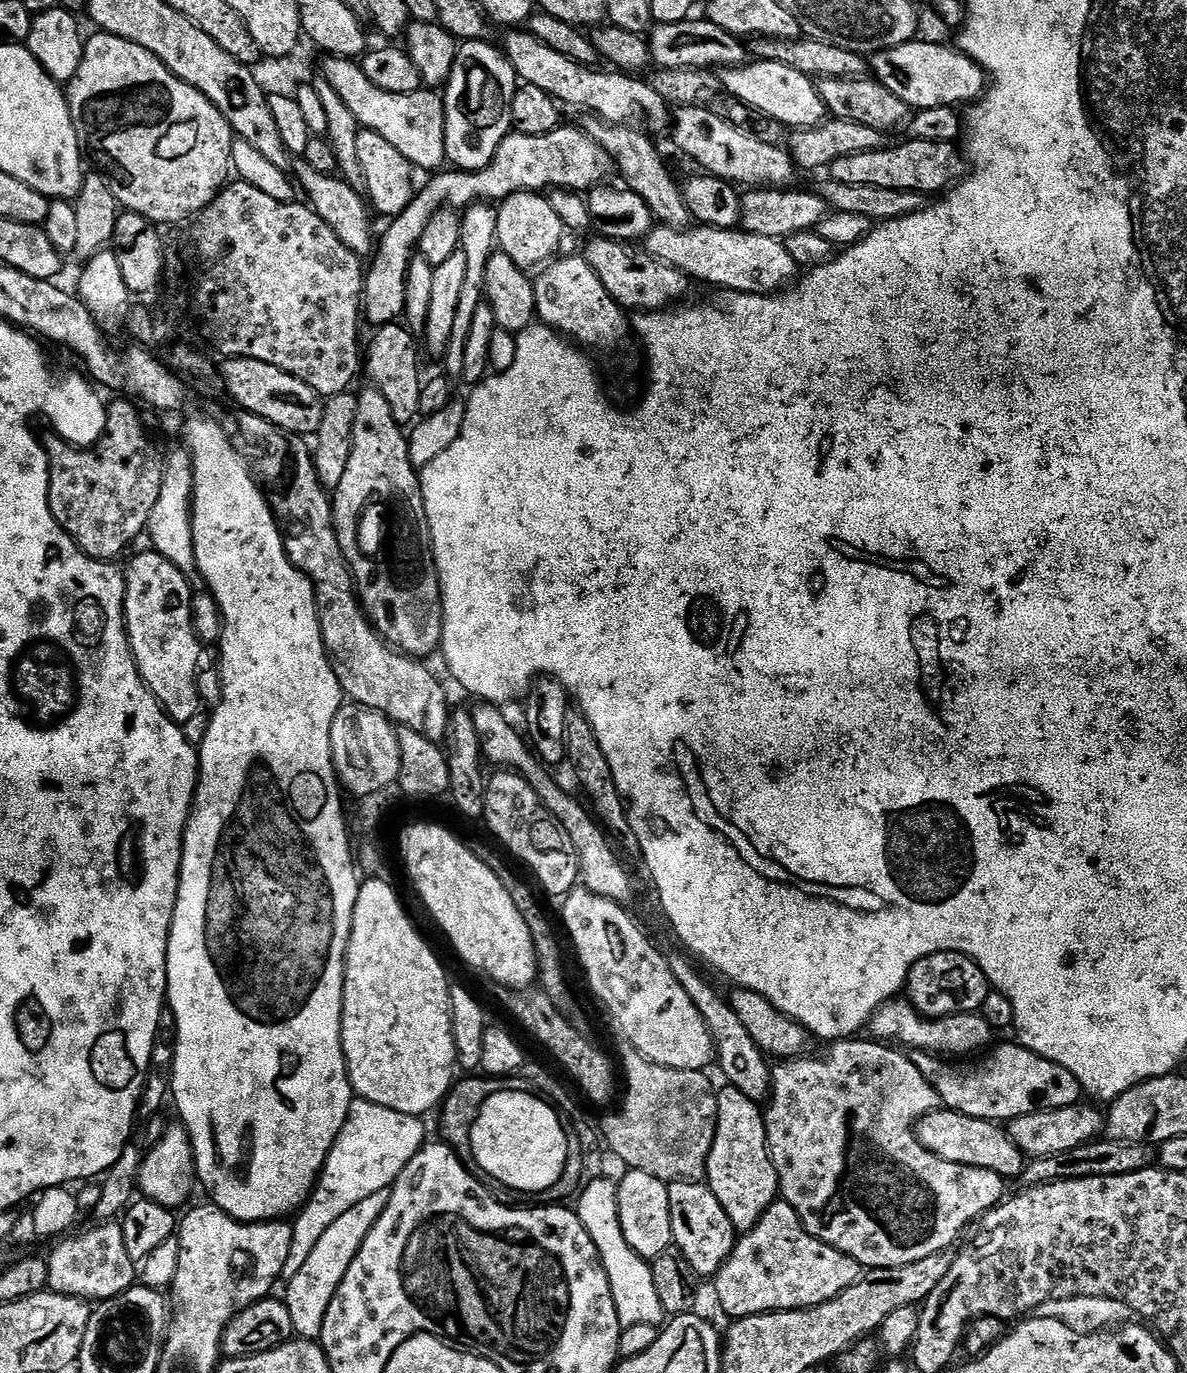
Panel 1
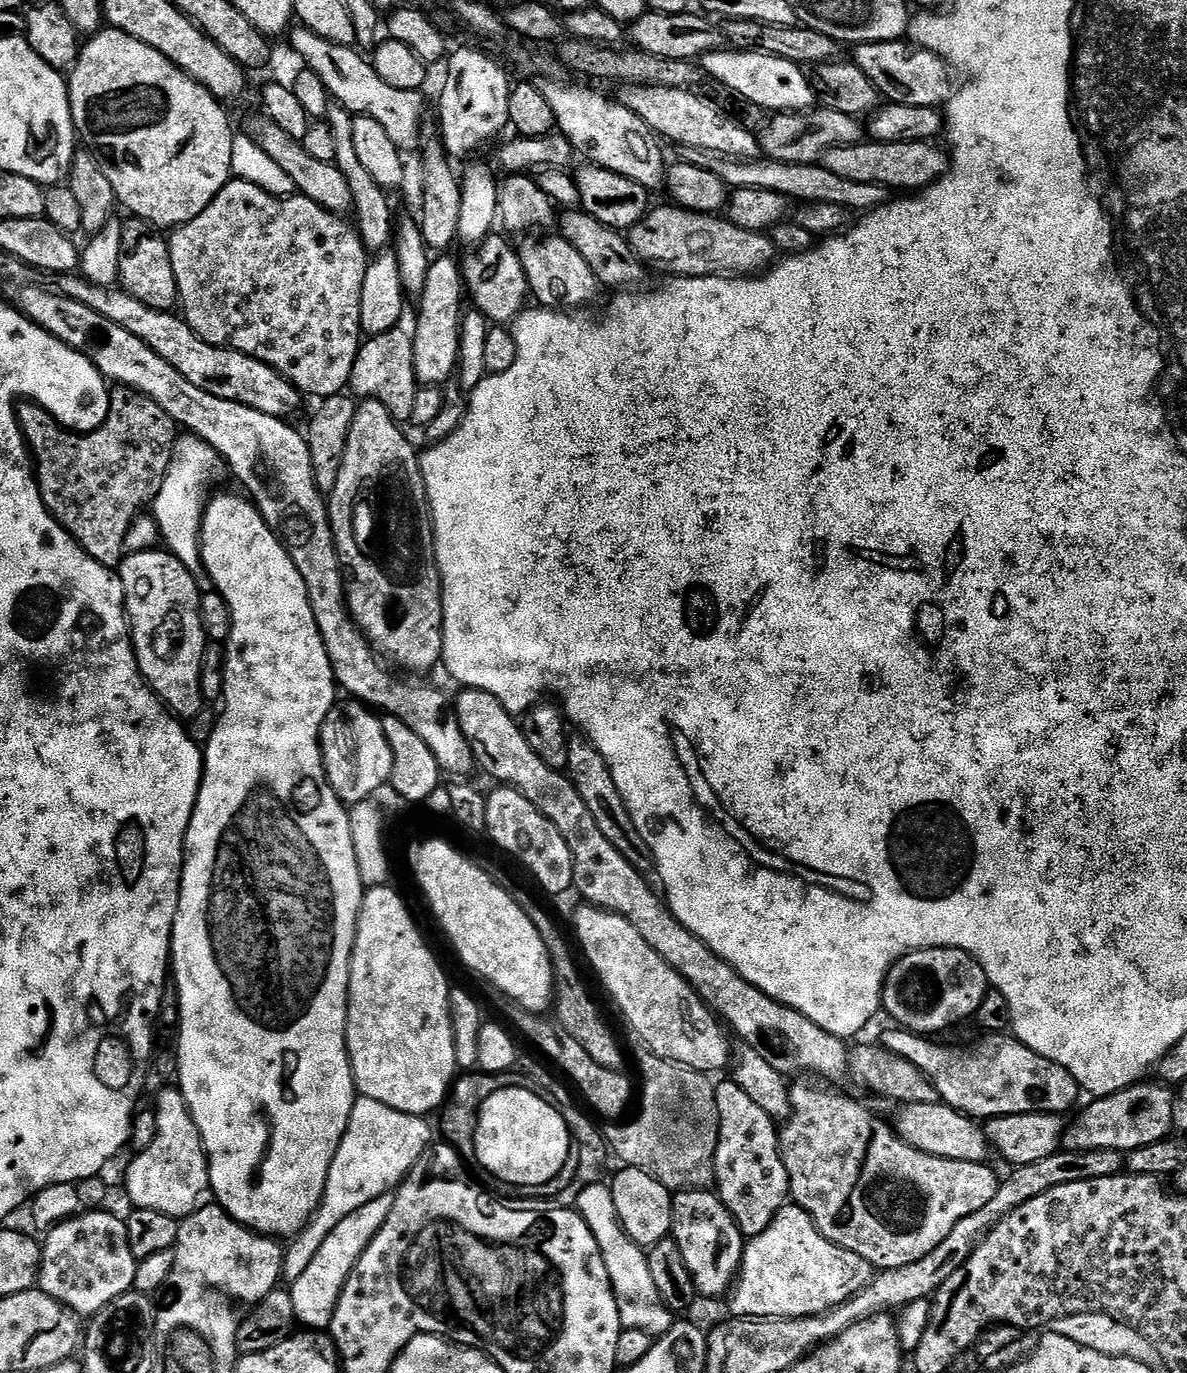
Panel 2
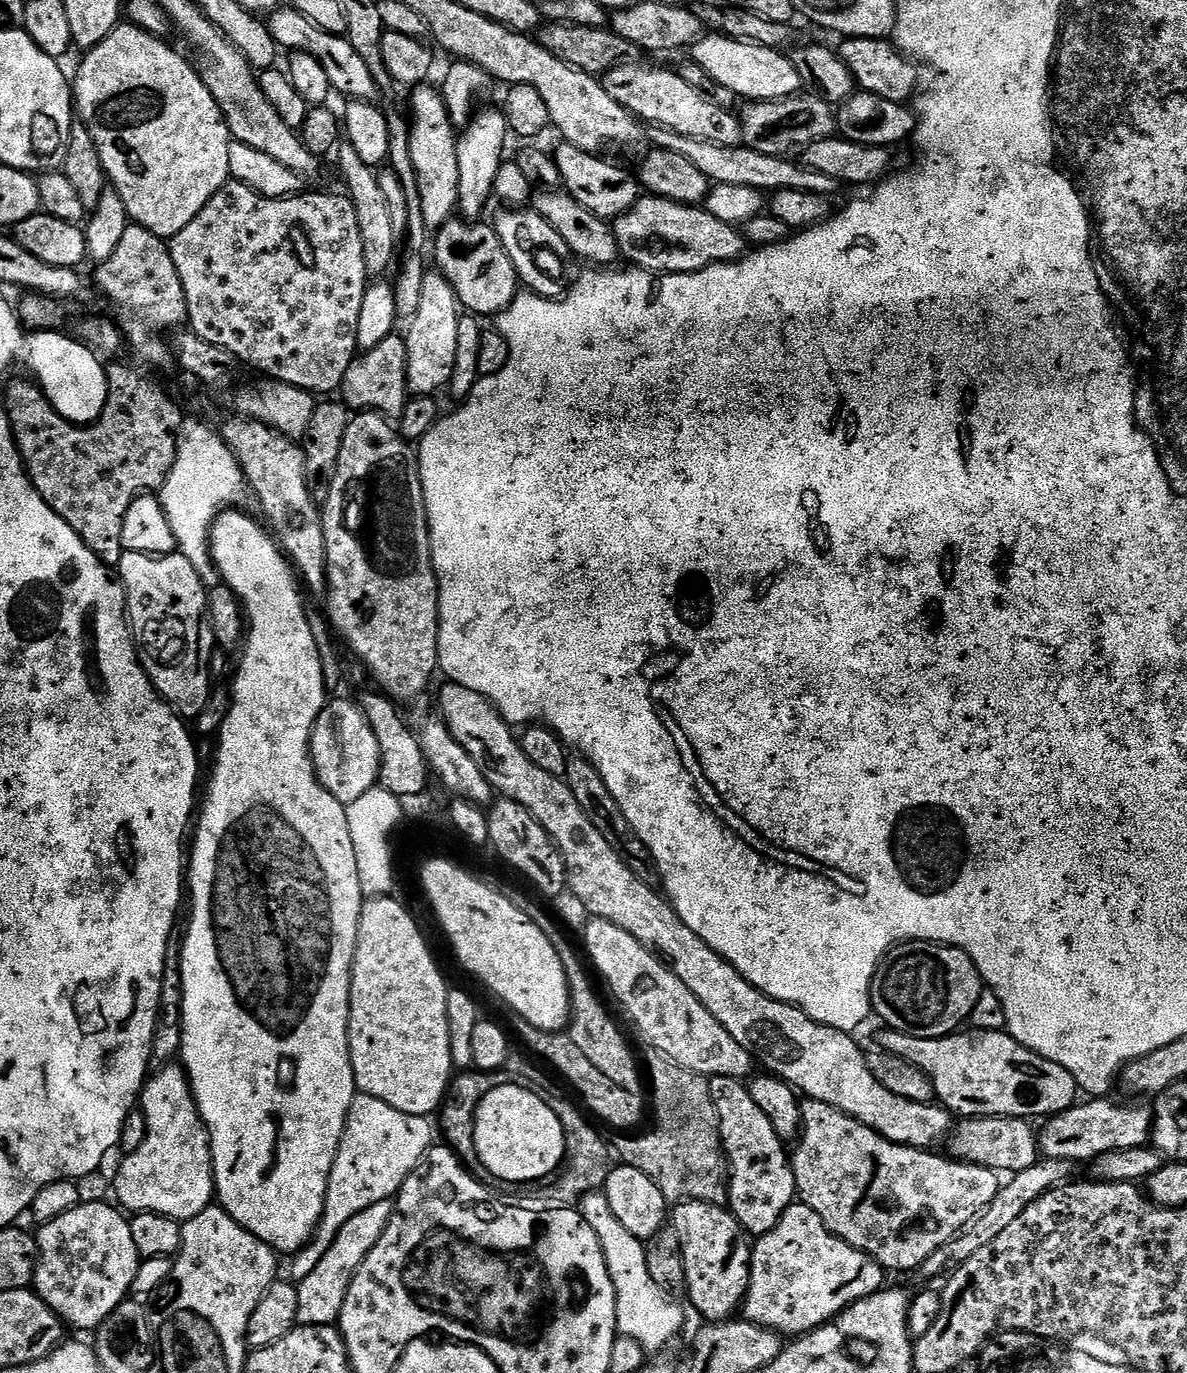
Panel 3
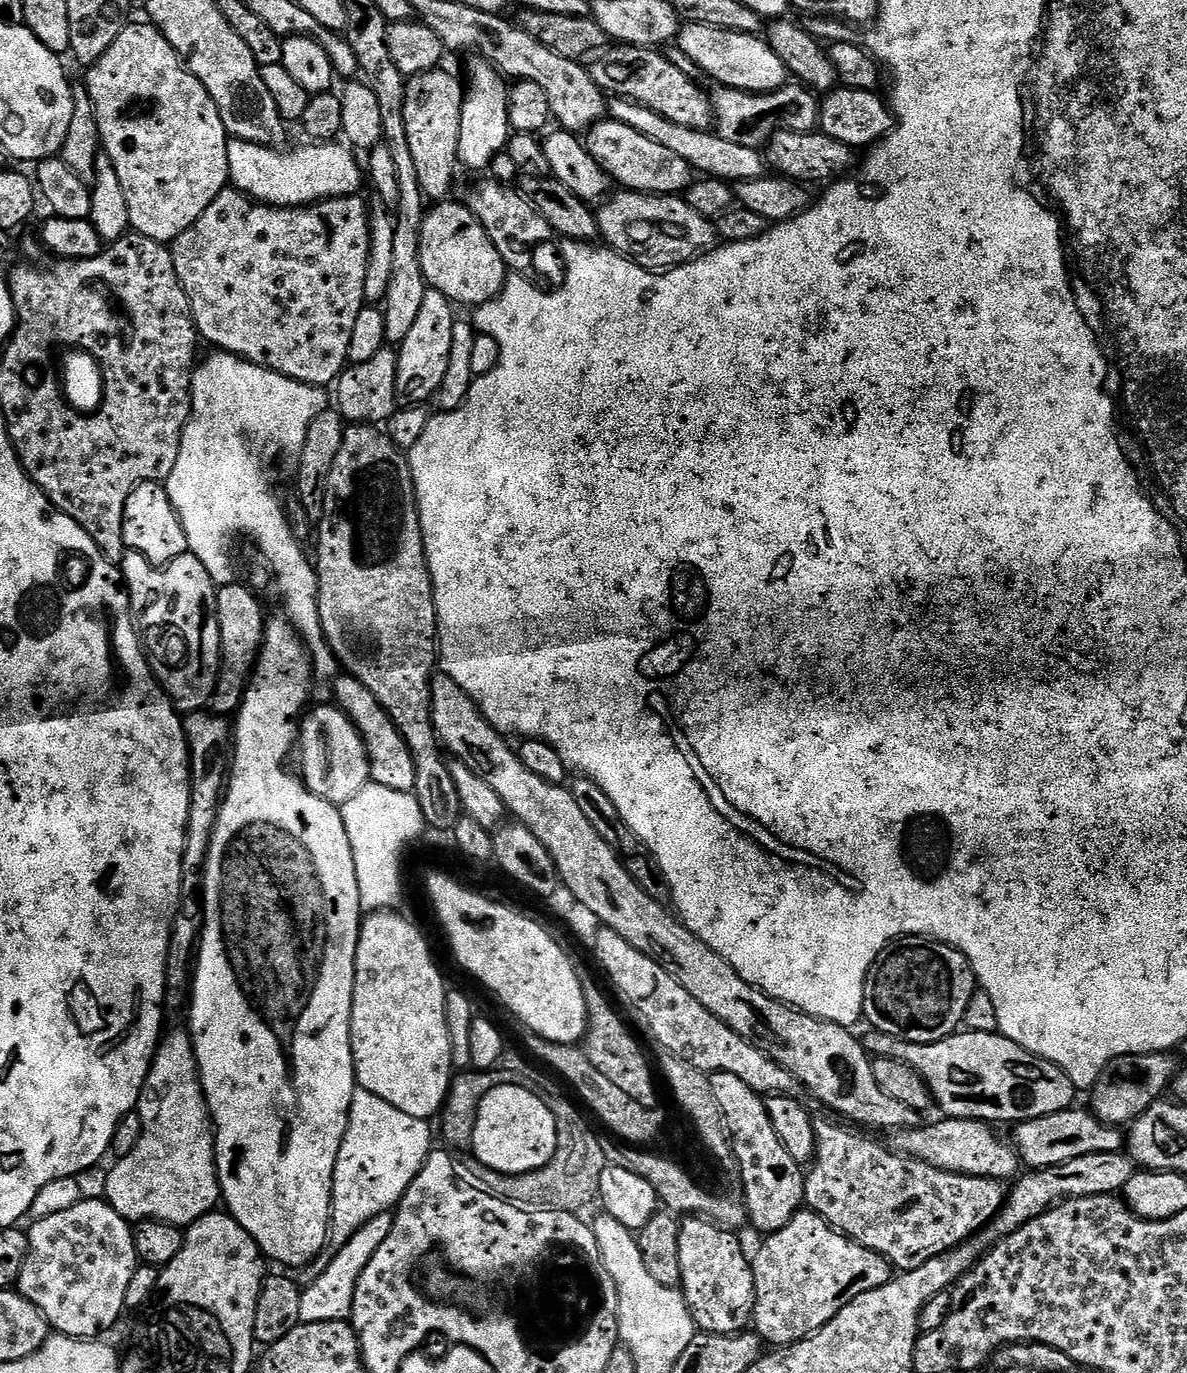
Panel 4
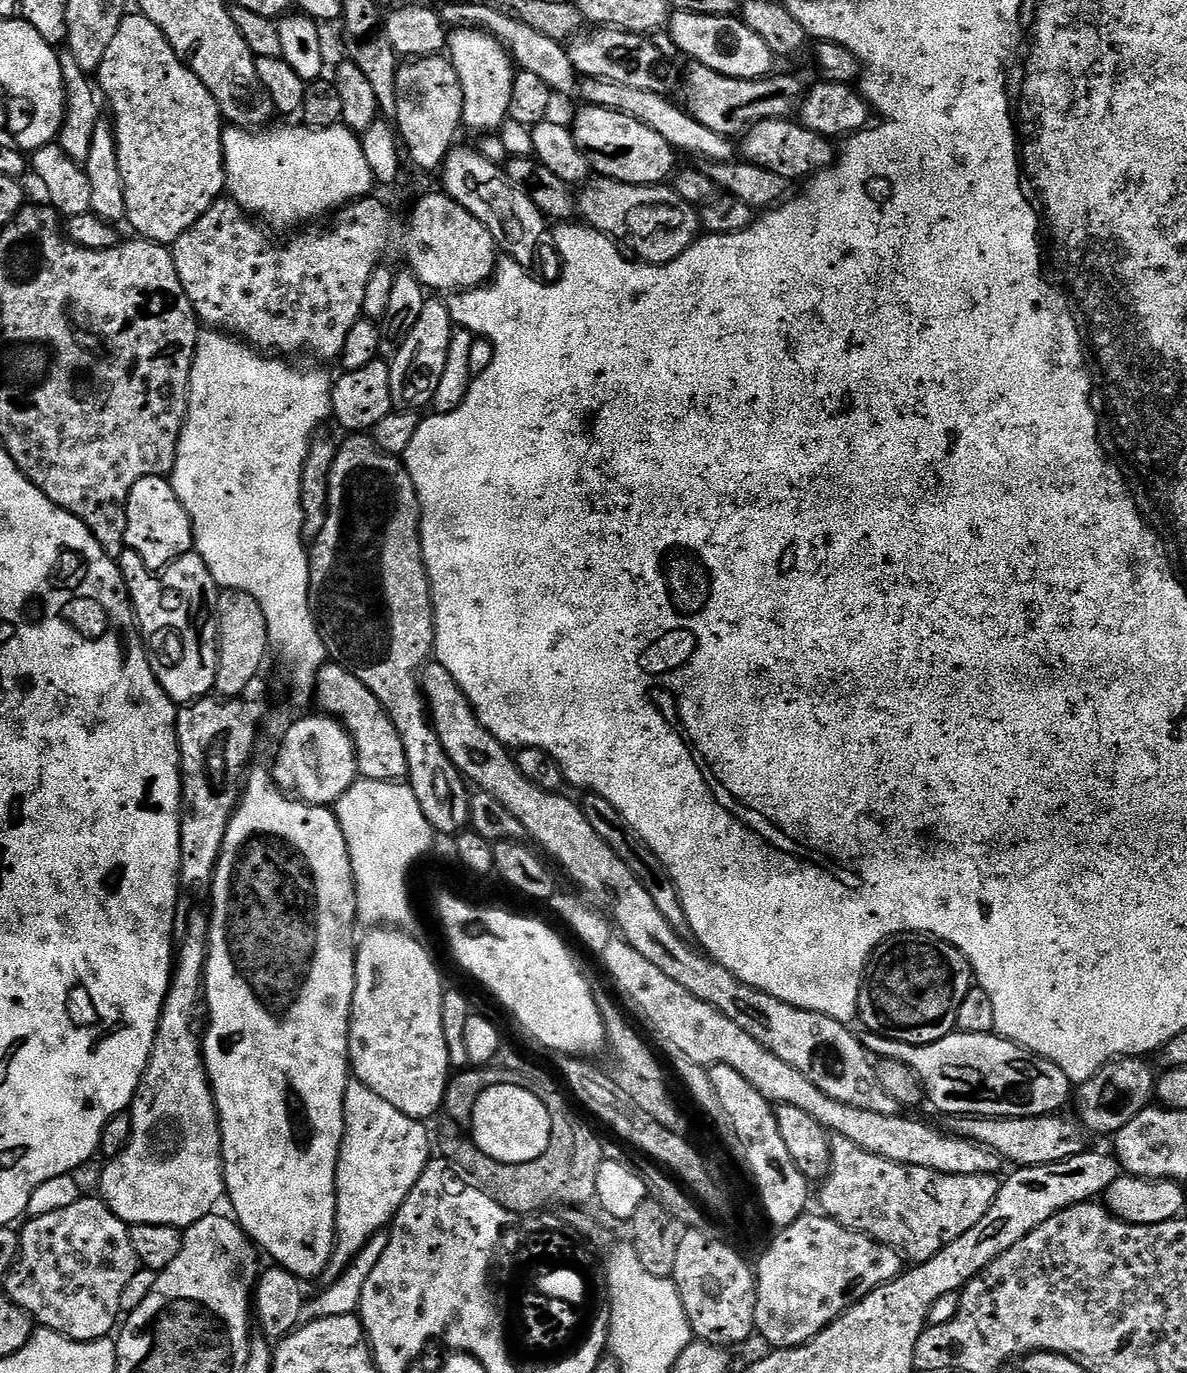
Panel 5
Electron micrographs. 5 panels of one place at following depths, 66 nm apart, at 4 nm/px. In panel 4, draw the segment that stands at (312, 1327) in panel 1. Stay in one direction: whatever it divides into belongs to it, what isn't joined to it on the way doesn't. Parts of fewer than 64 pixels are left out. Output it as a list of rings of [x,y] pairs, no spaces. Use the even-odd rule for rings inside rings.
[[[383,1212],[376,1215],[367,1224],[362,1226],[356,1234],[352,1235],[346,1246],[331,1260],[330,1266],[322,1272],[315,1282],[307,1285],[302,1290],[301,1324],[313,1324],[314,1322],[340,1321],[351,1319],[353,1310],[353,1298],[356,1293],[358,1278],[369,1265],[370,1259],[377,1253],[378,1246],[386,1240],[393,1226],[394,1214]]]

